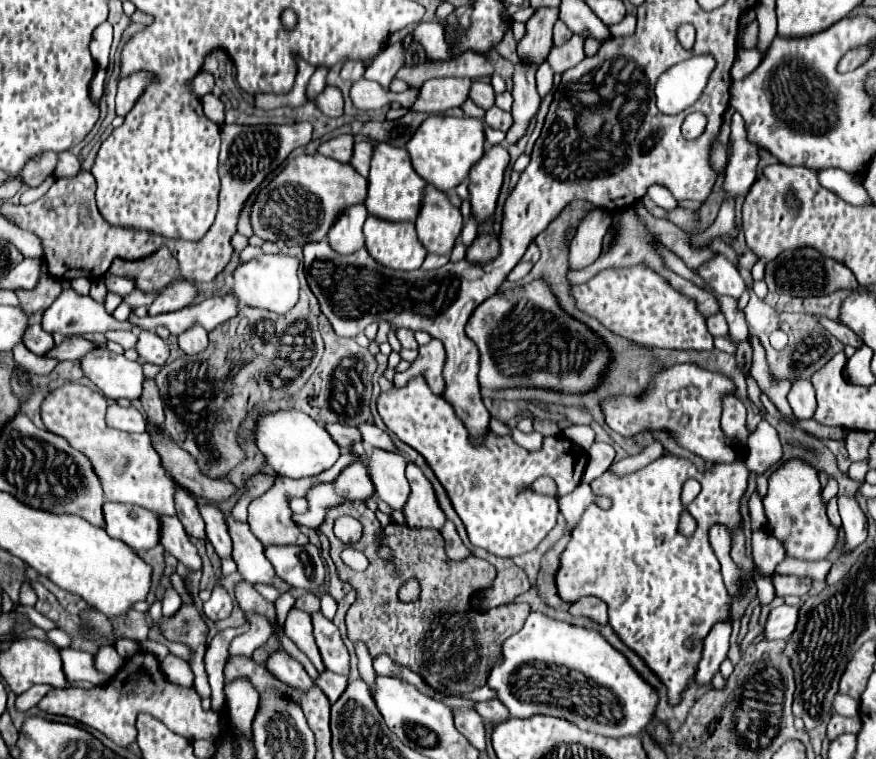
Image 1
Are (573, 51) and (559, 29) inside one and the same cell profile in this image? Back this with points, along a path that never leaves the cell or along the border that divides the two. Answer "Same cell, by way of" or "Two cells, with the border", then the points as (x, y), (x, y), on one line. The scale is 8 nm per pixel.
Two cells, with the border (554, 45), (560, 46), (561, 44), (564, 44), (565, 42), (567, 42), (569, 38), (571, 38), (571, 36), (574, 33)

